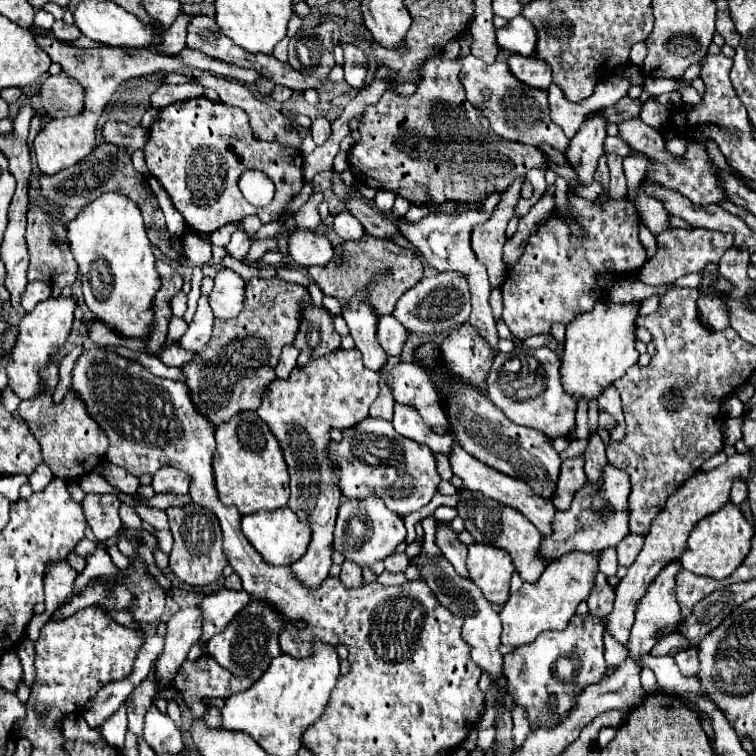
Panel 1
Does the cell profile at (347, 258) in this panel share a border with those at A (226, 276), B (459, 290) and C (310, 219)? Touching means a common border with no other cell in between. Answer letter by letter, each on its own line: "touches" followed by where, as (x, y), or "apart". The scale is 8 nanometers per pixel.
A: apart
B: touches (403, 294)
C: apart

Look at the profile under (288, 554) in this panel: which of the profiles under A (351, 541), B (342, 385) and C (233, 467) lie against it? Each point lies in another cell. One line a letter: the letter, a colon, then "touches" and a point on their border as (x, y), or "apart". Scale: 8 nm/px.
A: apart
B: touches (309, 529)
C: touches (264, 510)

